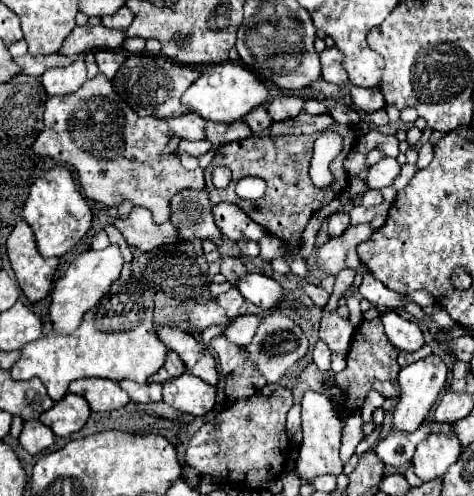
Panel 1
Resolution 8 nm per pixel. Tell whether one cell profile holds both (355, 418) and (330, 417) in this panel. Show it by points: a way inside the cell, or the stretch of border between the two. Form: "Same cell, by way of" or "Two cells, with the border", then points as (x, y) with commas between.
Two cells, with the border (343, 465), (343, 462), (340, 458), (339, 450), (341, 447), (342, 429), (345, 426), (343, 420), (344, 413)

